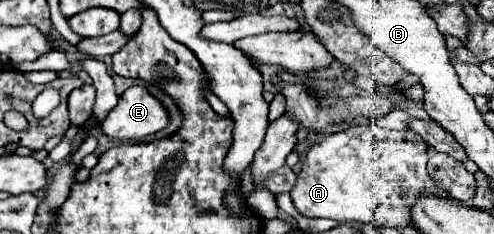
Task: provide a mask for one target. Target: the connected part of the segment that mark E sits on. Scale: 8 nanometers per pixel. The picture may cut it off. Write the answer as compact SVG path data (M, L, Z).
M130 86L100 124L102 132L118 140L134 140L156 134L168 126L168 112L162 102L142 86Z

